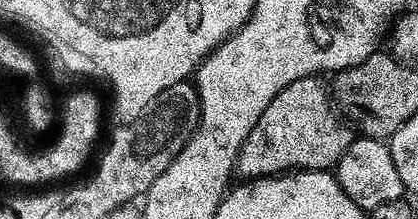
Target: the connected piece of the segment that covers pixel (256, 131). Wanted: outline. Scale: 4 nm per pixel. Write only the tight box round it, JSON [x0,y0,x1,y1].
[236,76,355,178]

